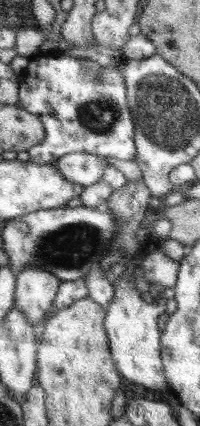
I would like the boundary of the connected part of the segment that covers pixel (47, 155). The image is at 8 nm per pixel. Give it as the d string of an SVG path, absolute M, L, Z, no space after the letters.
M64 54L37 55L29 60L24 74L18 78L19 101L16 105L25 109L41 119L45 127L46 137L31 150L28 150L29 161L32 163L44 164L56 162L68 154L75 154L80 151L95 153L126 159L136 159L138 151L135 143L136 123L130 104L127 99L126 76L119 71L124 59L118 66L102 67L98 62L90 59L72 58Z

